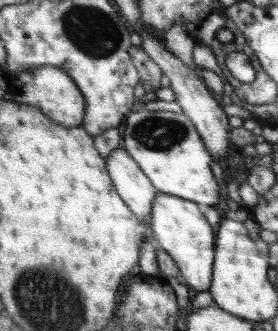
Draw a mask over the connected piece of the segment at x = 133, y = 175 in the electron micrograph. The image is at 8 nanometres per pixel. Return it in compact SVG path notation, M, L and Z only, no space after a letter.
M119 147L106 158L114 188L139 221L152 219L152 205L158 190L143 173L128 150Z

